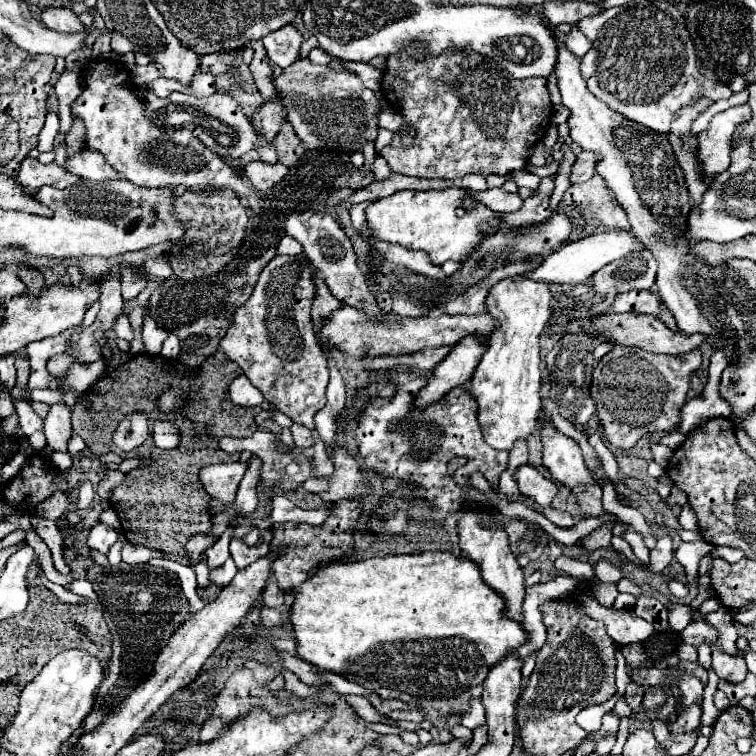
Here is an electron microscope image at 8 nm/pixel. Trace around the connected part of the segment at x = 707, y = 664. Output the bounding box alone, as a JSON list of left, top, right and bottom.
[697,643,713,671]

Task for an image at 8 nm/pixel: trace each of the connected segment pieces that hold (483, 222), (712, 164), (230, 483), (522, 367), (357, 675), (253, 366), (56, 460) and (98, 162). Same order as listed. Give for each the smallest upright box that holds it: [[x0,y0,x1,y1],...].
[[367,189,499,265],[697,105,751,175],[199,463,249,505],[471,275,551,451],[291,553,527,705],[217,255,329,429],[50,452,73,471],[65,143,119,181]]

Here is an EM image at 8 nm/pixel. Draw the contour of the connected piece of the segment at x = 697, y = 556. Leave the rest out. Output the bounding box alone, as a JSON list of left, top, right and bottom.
[675,541,709,583]

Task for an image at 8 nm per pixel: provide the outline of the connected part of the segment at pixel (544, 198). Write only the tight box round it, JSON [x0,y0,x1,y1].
[503,177,555,229]

